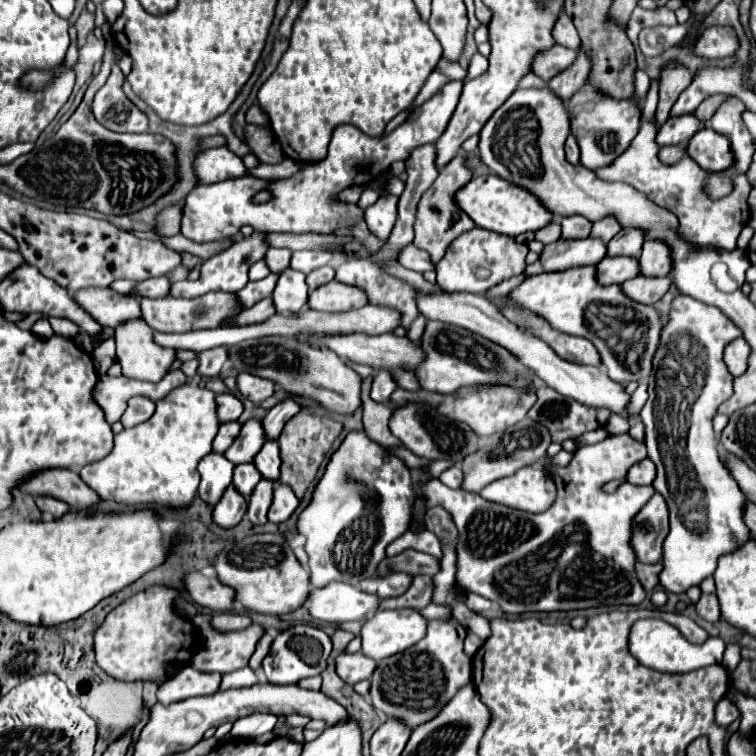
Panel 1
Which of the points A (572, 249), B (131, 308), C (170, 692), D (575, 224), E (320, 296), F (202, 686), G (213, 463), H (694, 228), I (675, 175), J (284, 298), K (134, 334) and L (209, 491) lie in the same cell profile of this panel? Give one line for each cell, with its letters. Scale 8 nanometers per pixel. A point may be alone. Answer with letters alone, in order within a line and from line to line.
A
B
C F
D
E
G L
H I
J
K

